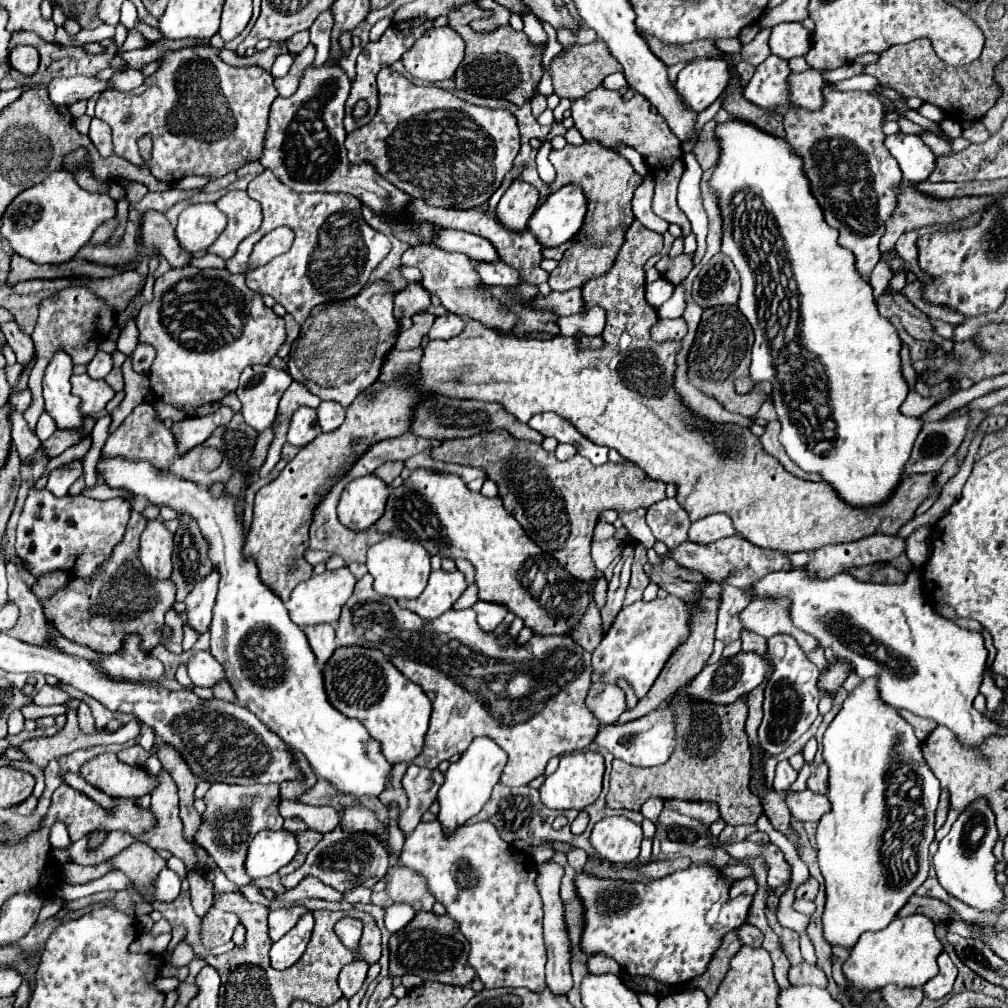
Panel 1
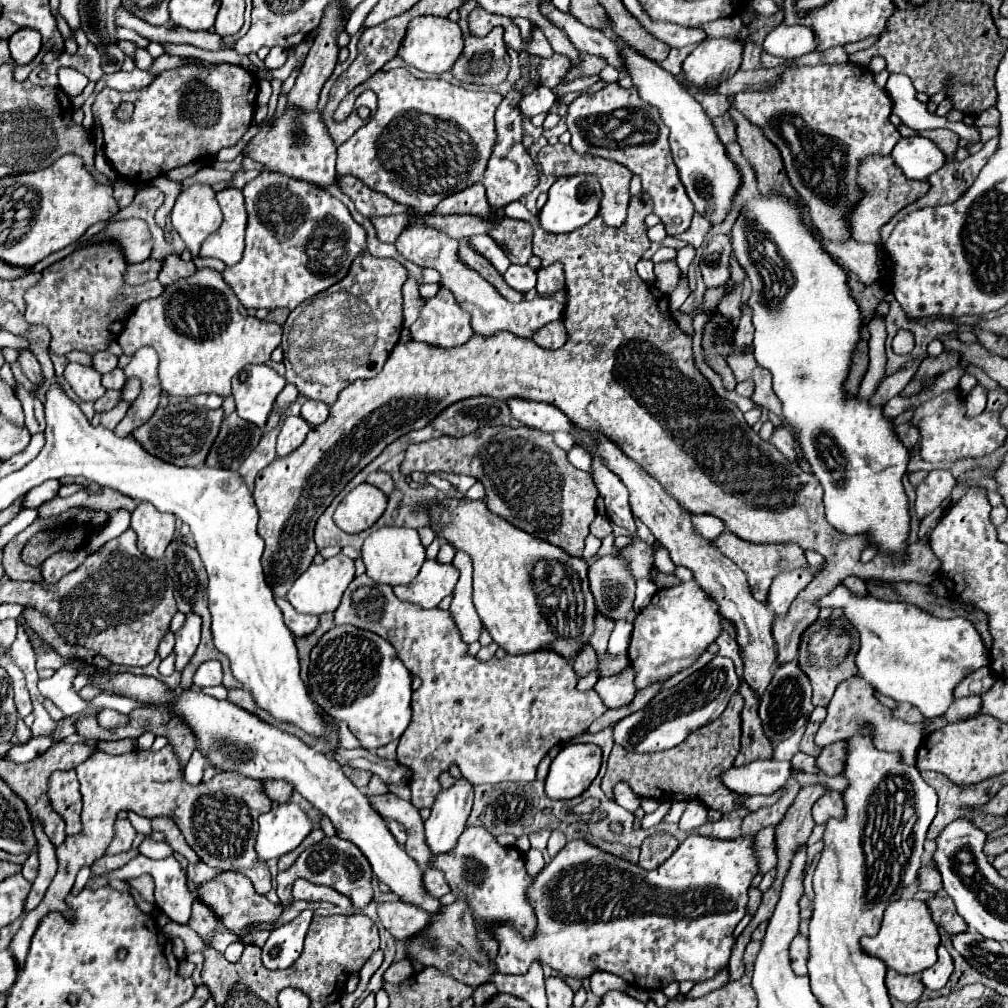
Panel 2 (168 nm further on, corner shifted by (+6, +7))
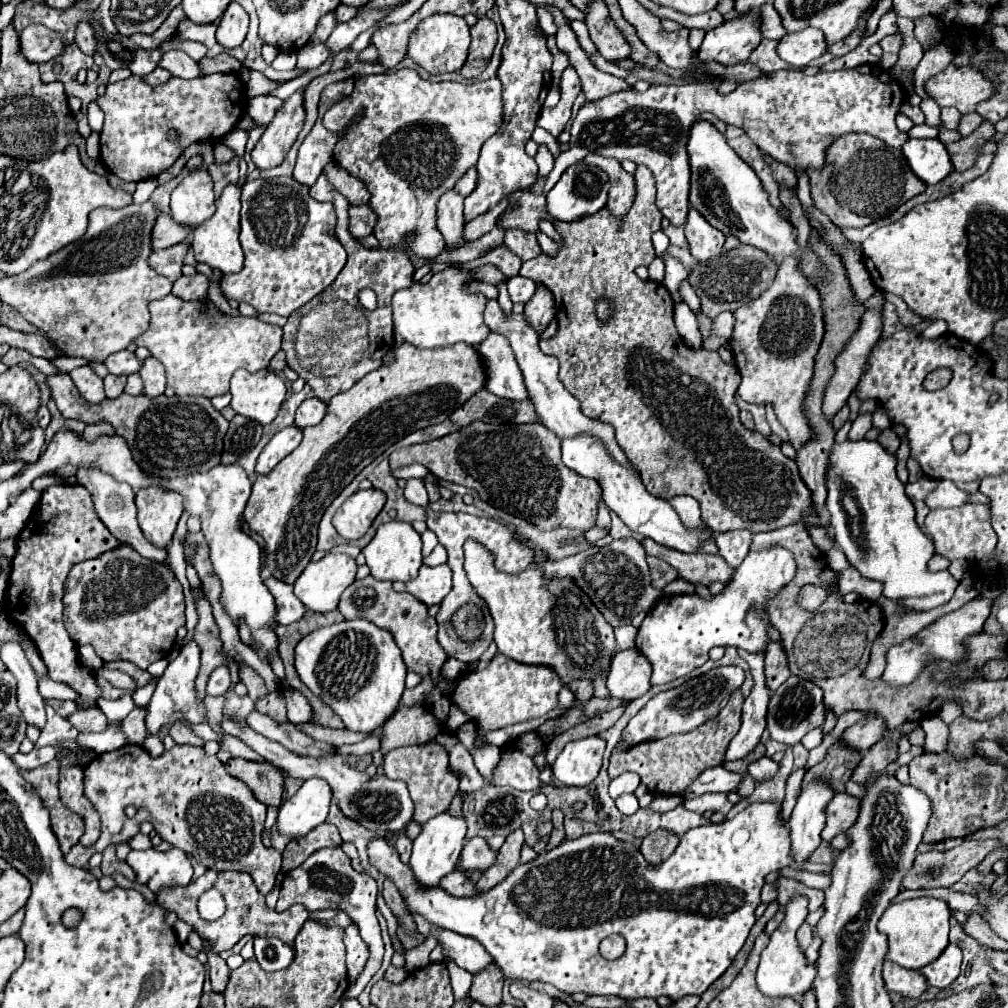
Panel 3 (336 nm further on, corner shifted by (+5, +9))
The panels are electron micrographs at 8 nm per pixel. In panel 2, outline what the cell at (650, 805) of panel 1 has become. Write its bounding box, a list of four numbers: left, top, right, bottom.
[663,801,687,823]

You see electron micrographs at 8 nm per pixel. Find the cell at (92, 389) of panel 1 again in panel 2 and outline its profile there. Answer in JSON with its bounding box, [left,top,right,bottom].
[63,364,106,402]

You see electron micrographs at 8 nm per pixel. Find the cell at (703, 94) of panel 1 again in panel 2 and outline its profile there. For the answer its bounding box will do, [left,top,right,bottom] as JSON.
[683,38,741,88]

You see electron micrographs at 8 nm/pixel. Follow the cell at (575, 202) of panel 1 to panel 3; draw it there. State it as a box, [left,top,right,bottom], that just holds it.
[546,162,610,222]

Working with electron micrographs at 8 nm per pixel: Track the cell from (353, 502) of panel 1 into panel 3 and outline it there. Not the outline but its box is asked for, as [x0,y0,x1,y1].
[334,490,386,540]

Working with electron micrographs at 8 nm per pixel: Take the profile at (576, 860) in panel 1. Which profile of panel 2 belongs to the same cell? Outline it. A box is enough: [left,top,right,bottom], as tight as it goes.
[547,830,567,856]

